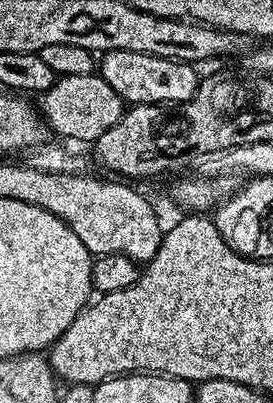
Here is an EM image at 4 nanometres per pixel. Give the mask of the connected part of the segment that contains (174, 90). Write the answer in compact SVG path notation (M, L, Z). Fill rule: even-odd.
M106 50L99 58L99 73L115 92L129 106L160 106L162 104L180 104L189 102L201 87L202 75L197 75L198 67L191 62L180 62L163 56L151 56L147 52L127 52L126 50Z

